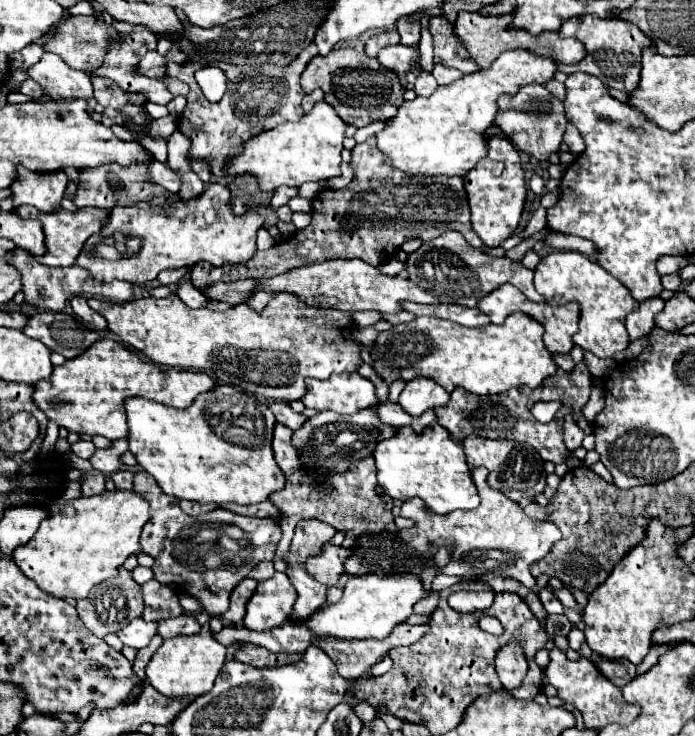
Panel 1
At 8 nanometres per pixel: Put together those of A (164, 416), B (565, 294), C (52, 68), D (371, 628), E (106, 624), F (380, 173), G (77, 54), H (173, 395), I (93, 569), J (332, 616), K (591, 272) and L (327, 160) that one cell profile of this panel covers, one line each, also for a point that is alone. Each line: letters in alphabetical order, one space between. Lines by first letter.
A
B K
C
D J
E
F
G
H
I
L

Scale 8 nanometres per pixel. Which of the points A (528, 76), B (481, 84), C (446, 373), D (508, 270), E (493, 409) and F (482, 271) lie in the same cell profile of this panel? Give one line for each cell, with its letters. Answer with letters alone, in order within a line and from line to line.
A B
C
D F
E

